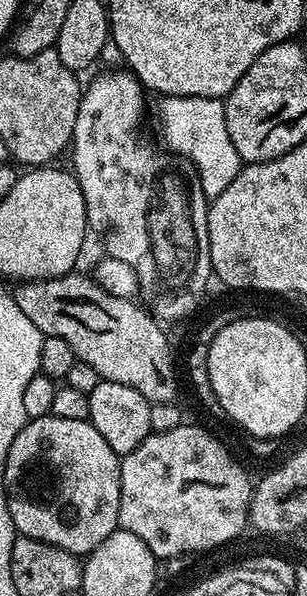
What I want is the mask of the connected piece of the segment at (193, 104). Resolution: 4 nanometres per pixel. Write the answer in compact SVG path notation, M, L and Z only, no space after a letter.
M166 96L160 102L163 102L159 106L159 134L164 142L162 145L170 153L185 157L195 165L203 195L208 200L221 196L221 192L225 192L225 188L233 184L245 165L229 136L223 102L205 96Z

